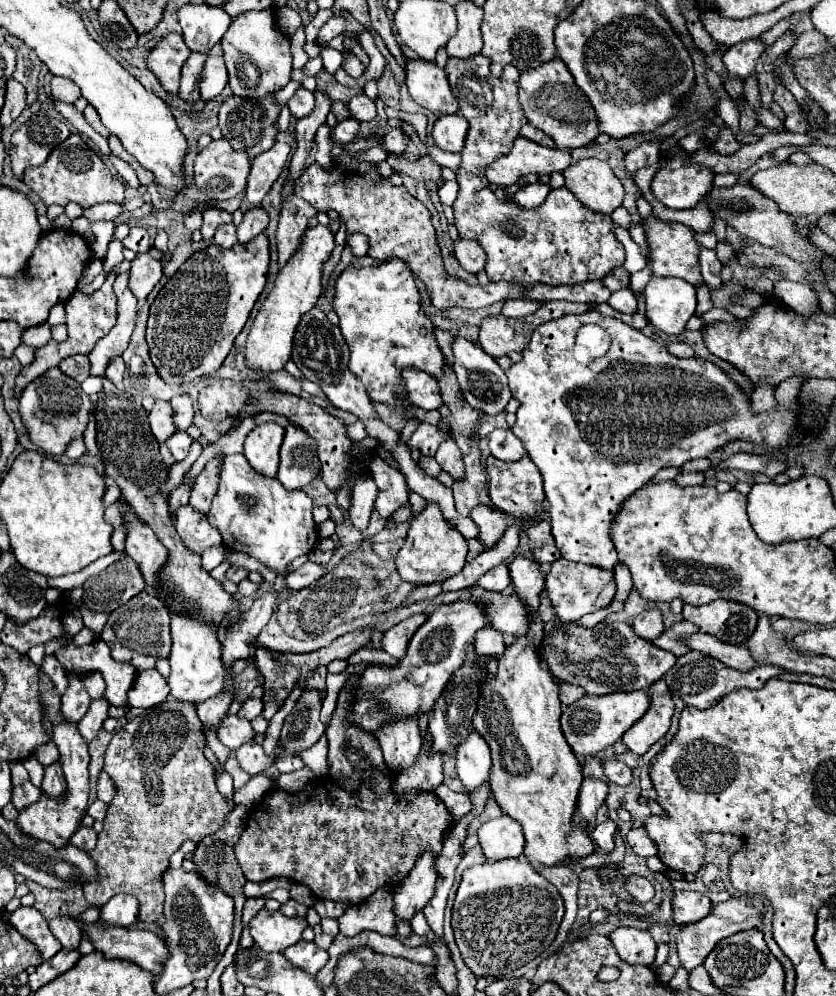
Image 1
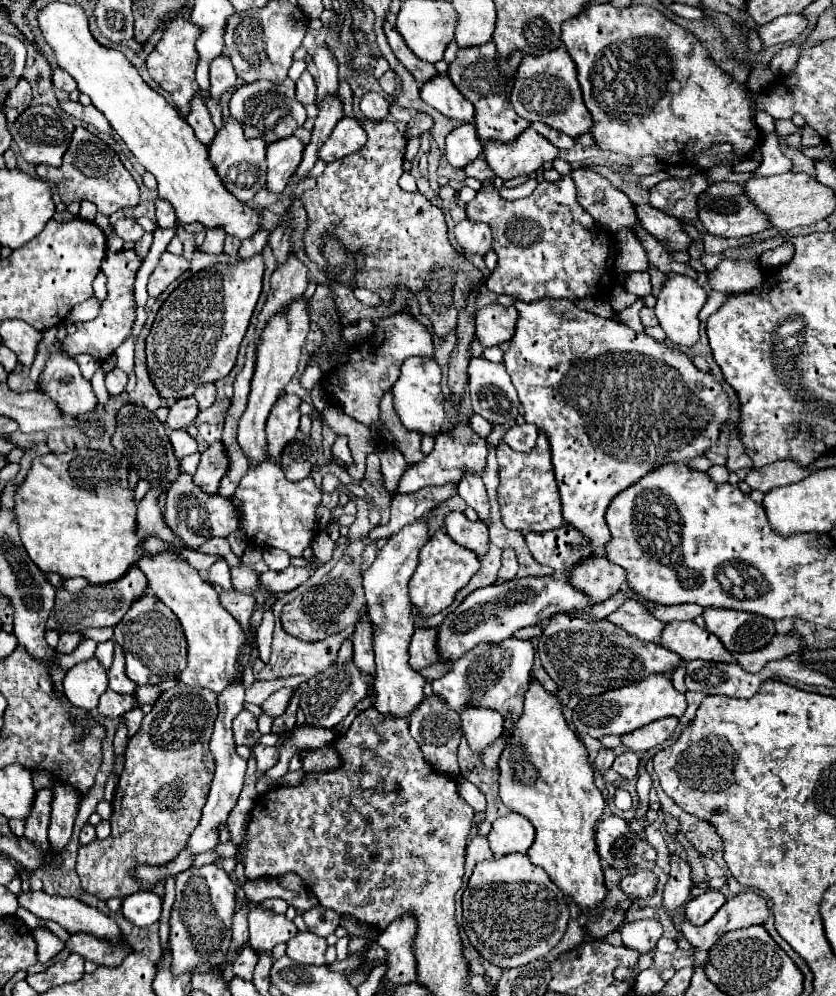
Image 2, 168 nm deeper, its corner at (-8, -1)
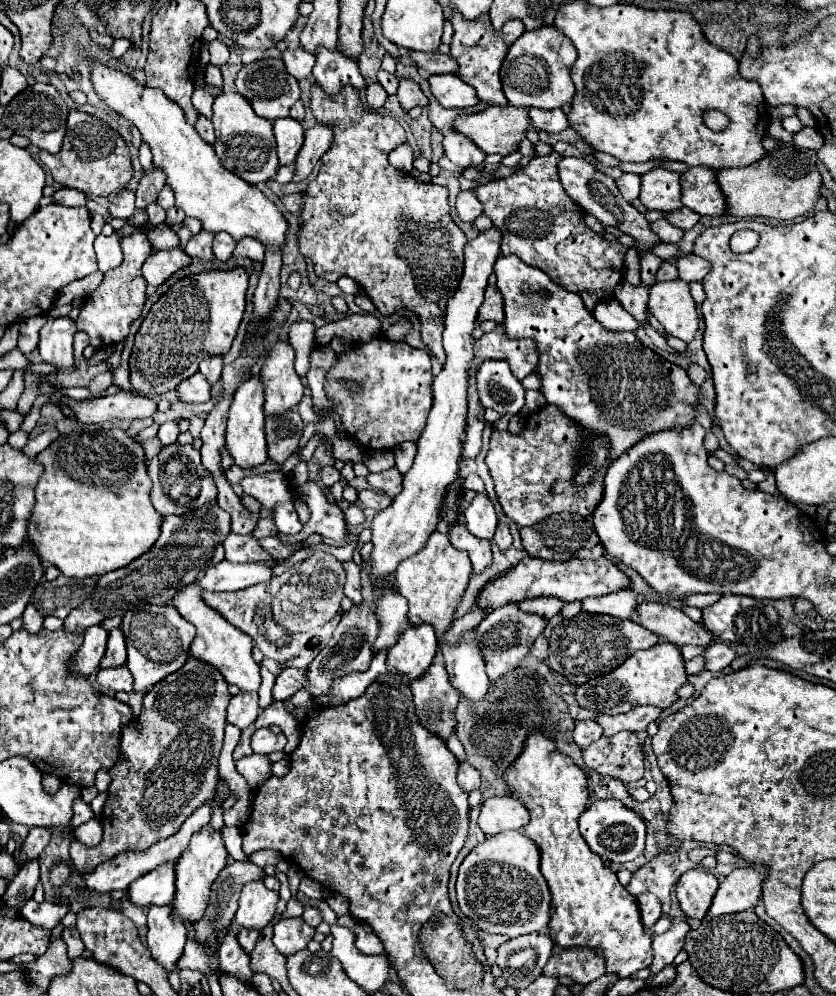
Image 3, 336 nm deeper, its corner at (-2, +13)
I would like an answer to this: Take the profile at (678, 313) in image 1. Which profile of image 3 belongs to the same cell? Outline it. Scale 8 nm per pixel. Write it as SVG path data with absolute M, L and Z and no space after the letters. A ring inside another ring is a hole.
M677 278L653 284L649 296L649 310L667 330L667 334L681 338L683 342L693 340L699 320L687 282Z

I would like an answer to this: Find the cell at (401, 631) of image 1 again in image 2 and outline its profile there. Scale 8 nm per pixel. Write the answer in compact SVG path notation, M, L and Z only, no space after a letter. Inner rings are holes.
M417 628L409 646L409 666L413 670L423 670L435 662L439 662L437 652L437 630L433 628Z

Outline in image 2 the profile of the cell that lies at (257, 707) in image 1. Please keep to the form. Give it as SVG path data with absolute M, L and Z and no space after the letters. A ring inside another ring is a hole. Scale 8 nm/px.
M281 688L281 690L273 692L273 694L261 704L261 708L263 708L269 716L281 716L281 714L287 710L287 704L289 704L293 692L295 692L293 688Z

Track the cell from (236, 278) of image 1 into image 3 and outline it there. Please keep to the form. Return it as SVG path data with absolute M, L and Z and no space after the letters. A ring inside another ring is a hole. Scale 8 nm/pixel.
M237 266L233 270L207 270L195 276L185 276L177 280L149 310L139 332L135 334L135 346L129 360L131 366L131 384L139 392L169 392L197 372L197 366L203 358L225 356L231 348L231 342L237 334L239 322L245 310L245 292L247 292L247 270Z

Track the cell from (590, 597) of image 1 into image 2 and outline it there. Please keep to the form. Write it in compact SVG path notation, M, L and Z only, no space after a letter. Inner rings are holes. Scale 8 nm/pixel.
M589 558L571 570L571 584L595 598L597 602L609 598L625 586L625 570L611 564L607 558Z

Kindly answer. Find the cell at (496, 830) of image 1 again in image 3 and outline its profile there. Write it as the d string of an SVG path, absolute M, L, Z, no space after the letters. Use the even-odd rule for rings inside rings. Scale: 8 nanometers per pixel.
M515 796L485 800L479 814L479 828L485 836L495 836L505 830L521 830L529 822L529 810Z

